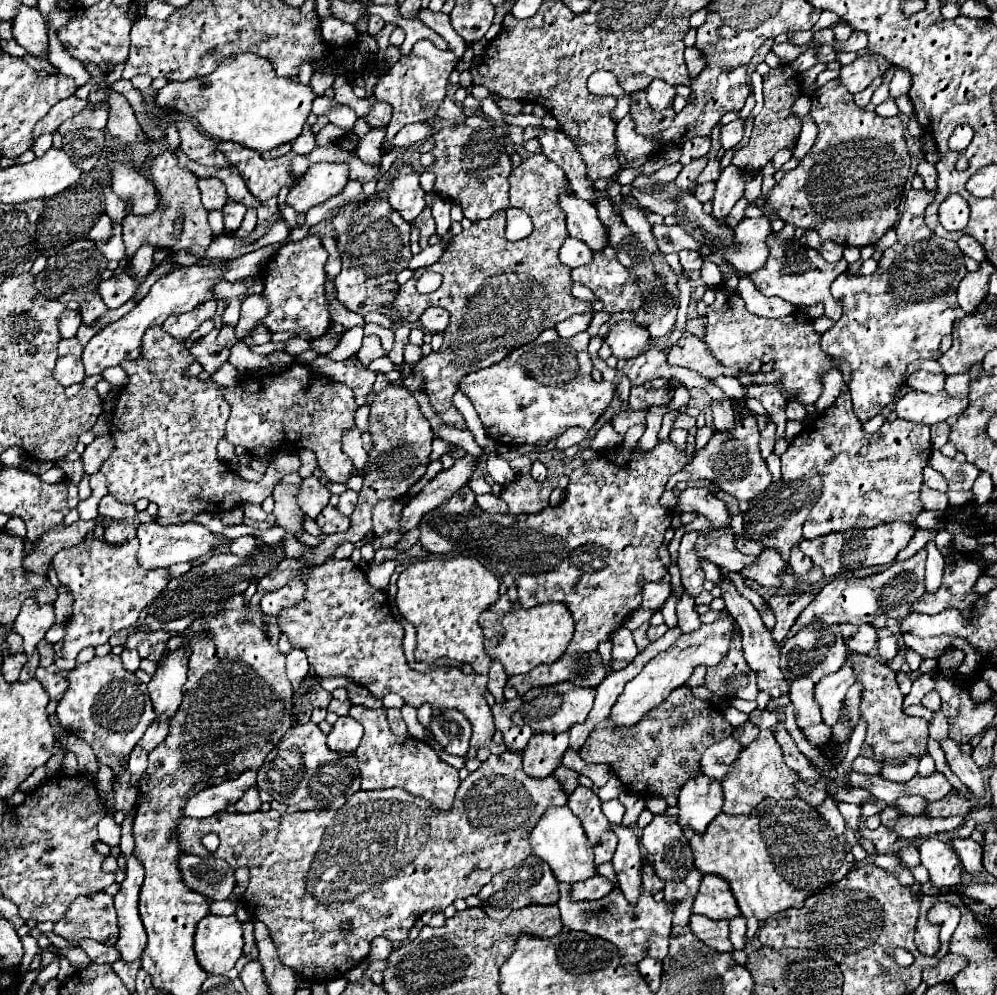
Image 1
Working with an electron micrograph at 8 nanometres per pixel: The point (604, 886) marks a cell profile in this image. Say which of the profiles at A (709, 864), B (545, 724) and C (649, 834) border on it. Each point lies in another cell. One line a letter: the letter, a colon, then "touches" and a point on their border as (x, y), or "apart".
A: apart
B: apart
C: apart

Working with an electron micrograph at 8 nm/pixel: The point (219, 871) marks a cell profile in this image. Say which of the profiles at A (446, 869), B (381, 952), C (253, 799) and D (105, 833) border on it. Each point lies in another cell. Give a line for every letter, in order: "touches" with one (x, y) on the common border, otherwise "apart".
A: touches (224, 860)
B: apart
C: apart
D: apart

